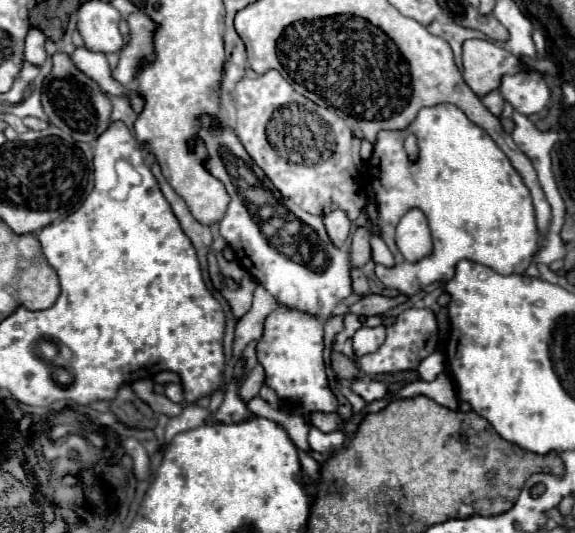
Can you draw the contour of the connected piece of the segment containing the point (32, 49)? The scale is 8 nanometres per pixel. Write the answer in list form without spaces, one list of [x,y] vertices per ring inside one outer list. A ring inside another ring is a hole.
[[[31,27],[27,33],[27,43],[25,43],[25,59],[33,65],[41,65],[47,57],[45,53],[45,33],[39,27]]]

